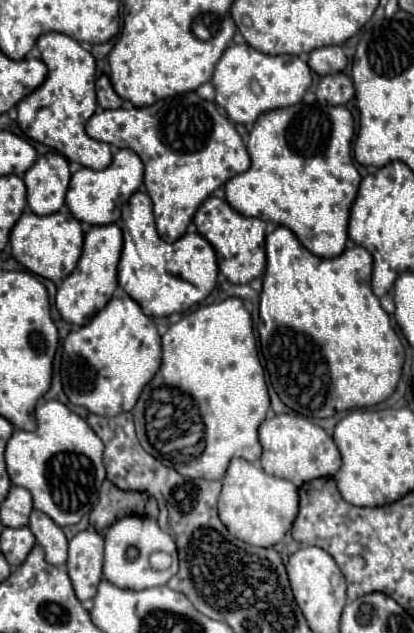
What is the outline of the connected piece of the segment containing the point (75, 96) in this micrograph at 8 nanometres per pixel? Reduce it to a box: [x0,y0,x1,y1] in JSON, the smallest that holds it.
[17,33,112,169]

